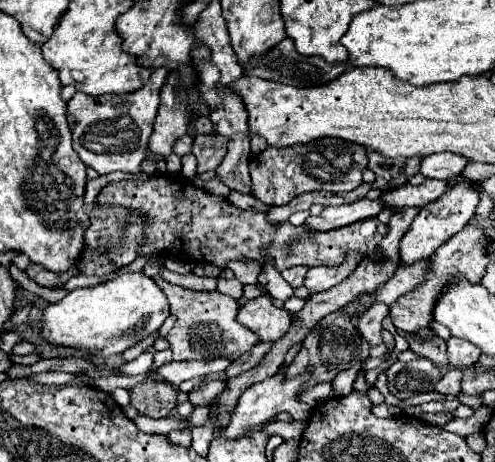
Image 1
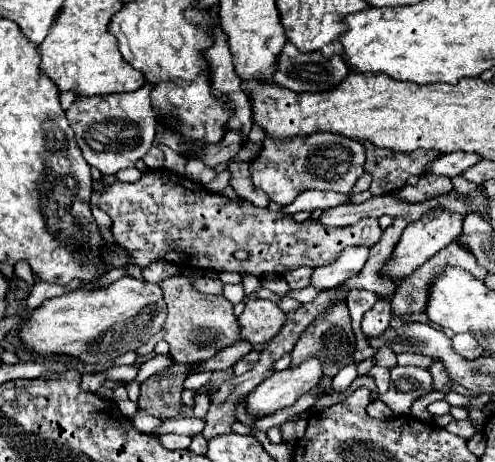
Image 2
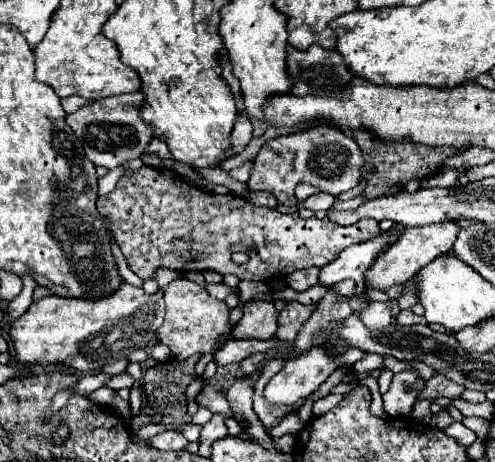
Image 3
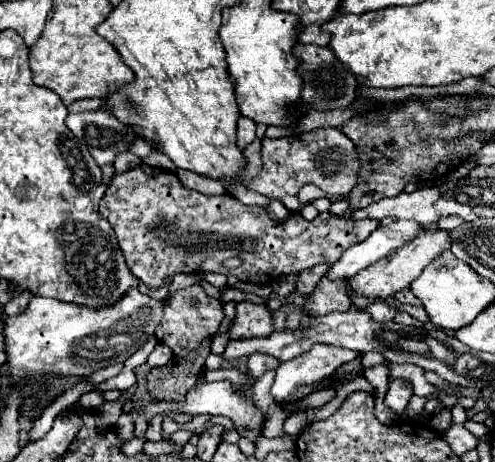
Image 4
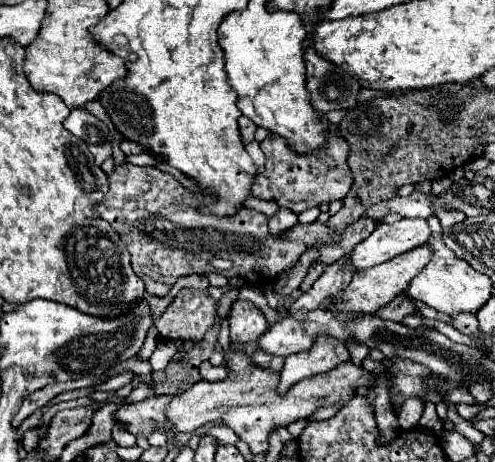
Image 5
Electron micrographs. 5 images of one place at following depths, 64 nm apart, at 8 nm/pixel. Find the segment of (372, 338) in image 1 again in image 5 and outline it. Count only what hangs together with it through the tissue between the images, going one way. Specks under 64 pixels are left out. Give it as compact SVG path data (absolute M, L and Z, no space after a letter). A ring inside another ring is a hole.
M398 296L398 298L396 298L396 300L392 300L390 304L386 304L386 306L378 308L374 314L376 314L378 318L382 318L382 320L402 322L402 318L404 318L406 314L410 314L410 310L412 310L412 312L416 310L416 308L414 308L414 304L412 304L408 298ZM410 306L412 306L412 308L410 308Z

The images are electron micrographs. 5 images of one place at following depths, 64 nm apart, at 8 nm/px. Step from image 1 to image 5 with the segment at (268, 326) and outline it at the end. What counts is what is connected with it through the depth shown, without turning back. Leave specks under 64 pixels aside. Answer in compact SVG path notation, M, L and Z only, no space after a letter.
M236 300L230 312L230 340L232 344L246 344L258 340L268 330L264 312L248 300Z

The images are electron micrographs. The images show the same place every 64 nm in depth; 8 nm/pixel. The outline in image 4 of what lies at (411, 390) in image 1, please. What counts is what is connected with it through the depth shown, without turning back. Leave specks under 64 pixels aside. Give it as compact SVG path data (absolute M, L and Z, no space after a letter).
M394 378L390 382L390 388L388 388L386 396L384 396L384 404L394 414L404 416L406 414L406 408L408 408L408 402L410 402L412 396L414 396L412 382L406 380L406 378Z

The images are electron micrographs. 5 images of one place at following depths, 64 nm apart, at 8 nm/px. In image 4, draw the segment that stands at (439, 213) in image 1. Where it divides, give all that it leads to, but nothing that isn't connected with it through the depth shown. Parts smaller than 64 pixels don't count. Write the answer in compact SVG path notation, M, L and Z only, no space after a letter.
M422 230L414 240L408 240L406 244L402 244L402 248L396 248L390 256L380 258L376 264L372 264L370 268L364 268L364 272L358 272L350 284L352 290L356 294L362 296L374 296L374 298L388 298L394 296L398 290L404 290L412 284L412 280L422 272L422 268L426 268L428 262L432 262L436 256L440 256L440 252L450 250L452 246L452 238L448 230Z

